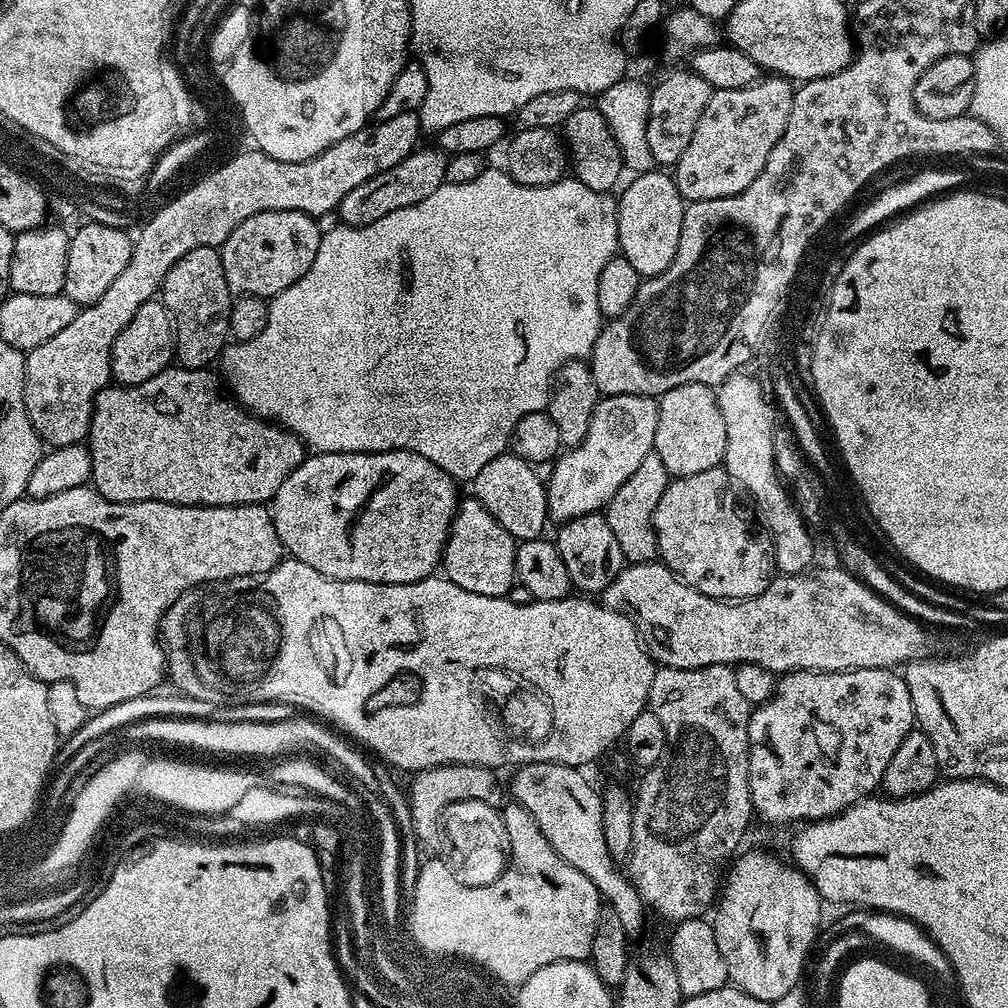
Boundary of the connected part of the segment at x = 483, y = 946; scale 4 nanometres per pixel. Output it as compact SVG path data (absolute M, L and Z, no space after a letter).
M515 802L505 803L502 808L502 815L506 826L506 834L508 835L510 855L507 868L494 882L489 884L467 882L468 884L463 884L463 879L454 878L450 874L448 865L443 860L439 858L425 859L421 863L418 882L416 883L420 888L420 926L418 930L424 936L421 938L420 944L424 947L425 953L430 954L430 952L433 952L436 956L461 956L462 959L469 960L470 963L477 964L480 968L485 968L494 979L501 980L504 984L519 986L526 982L526 978L530 978L530 974L534 974L534 970L542 970L542 966L550 966L559 960L587 961L591 957L594 926L598 922L602 897L594 886L594 882L590 882L590 878L586 878L586 874L582 874L582 870L574 870L574 866L570 866L570 862L563 860L554 850L554 846L550 846L550 842L546 842L542 830L538 830L538 822L534 822L534 818L530 818L530 814L521 804Z

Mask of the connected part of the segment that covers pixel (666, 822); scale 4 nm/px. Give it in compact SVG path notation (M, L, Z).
M715 664L714 666L691 668L690 670L657 667L654 682L650 682L648 708L654 714L658 714L658 719L662 722L662 730L666 730L668 748L664 751L664 757L653 768L647 769L641 775L644 777L641 778L636 792L634 788L634 803L632 806L634 836L630 846L630 854L626 861L626 875L633 886L636 887L636 893L642 897L645 905L651 911L653 908L662 919L672 920L671 922L694 920L703 917L705 915L704 911L708 907L708 911L713 907L718 896L718 889L722 884L722 873L729 861L737 855L738 849L736 847L739 846L740 839L743 838L744 831L748 828L748 823L754 820L752 803L750 802L750 786L748 785L748 718L750 706L738 690L735 671L727 664Z

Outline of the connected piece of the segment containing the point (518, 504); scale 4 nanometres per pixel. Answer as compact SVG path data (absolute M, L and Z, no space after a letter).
M505 454L494 458L494 462L486 462L482 470L470 481L471 495L482 506L486 506L489 514L515 540L539 540L545 535L544 524L548 518L548 489L537 469L522 458Z

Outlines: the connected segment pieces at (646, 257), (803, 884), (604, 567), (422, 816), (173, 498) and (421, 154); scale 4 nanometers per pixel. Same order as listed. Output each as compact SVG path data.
M653 170L650 172L642 172L631 177L632 181L624 188L624 193L619 193L616 201L616 217L618 218L618 242L620 243L618 252L619 255L626 258L626 262L630 262L630 266L634 266L634 270L638 270L638 274L641 278L647 278L649 276L657 276L662 274L670 266L670 262L674 262L674 254L678 250L678 238L682 234L682 218L684 217L684 210L686 207L686 201L683 196L680 195L678 186L675 179L671 175L668 176L664 170Z
M768 852L737 855L727 869L714 908L714 938L718 938L729 981L746 994L769 1002L780 1000L801 983L806 972L804 959L822 932L820 891L799 868L788 864L779 864Z
M591 512L573 520L565 520L557 528L560 529L554 535L554 543L558 554L562 554L562 562L566 562L566 570L570 570L573 589L584 594L603 594L606 586L610 586L610 582L614 582L614 578L618 578L626 566L622 549L610 531L607 515Z
M443 764L415 773L411 777L412 789L409 790L408 788L406 795L417 841L424 846L429 844L433 850L441 847L440 815L451 804L461 803L460 805L463 805L465 802L473 800L499 809L505 803L506 792L505 789L504 792L500 789L500 780L496 776L499 775L493 769L474 766L473 764Z
M169 366L166 370L154 374L154 378L146 378L146 382L141 384L103 388L97 394L92 407L92 421L86 437L86 447L92 459L91 487L102 493L106 499L113 500L115 504L133 504L143 500L157 500L167 504L195 504L206 508L238 506L239 504L267 505L275 496L278 486L282 486L282 482L286 482L286 478L290 478L290 474L294 474L294 470L306 458L306 445L287 428L262 420L259 416L254 416L251 412L241 408L222 387L221 377L215 371L213 372L208 368Z
M417 147L398 166L390 166L390 170L382 170L374 174L362 186L354 186L346 198L342 198L338 216L343 223L352 228L370 226L370 222L378 222L378 218L386 218L386 214L394 214L394 210L403 210L406 206L414 206L414 202L422 202L422 198L430 198L434 190L438 190L444 180L445 153L439 147Z

